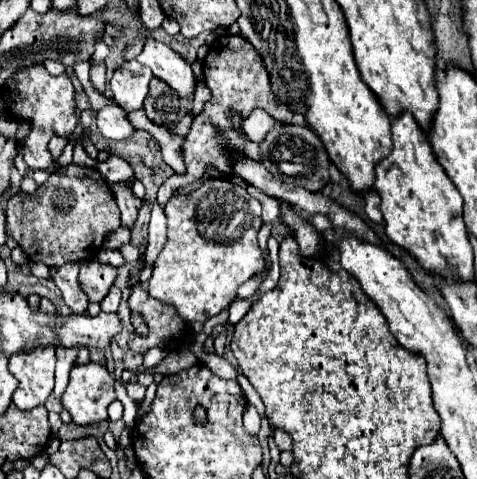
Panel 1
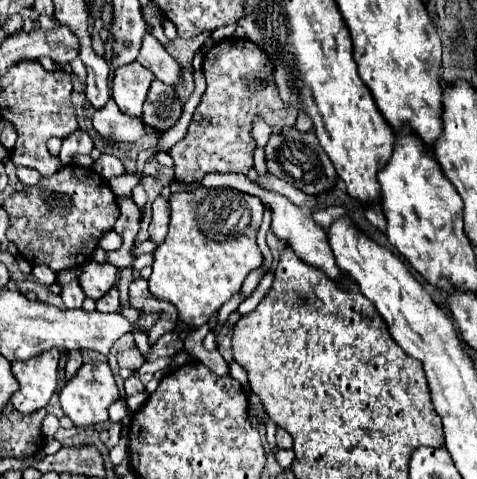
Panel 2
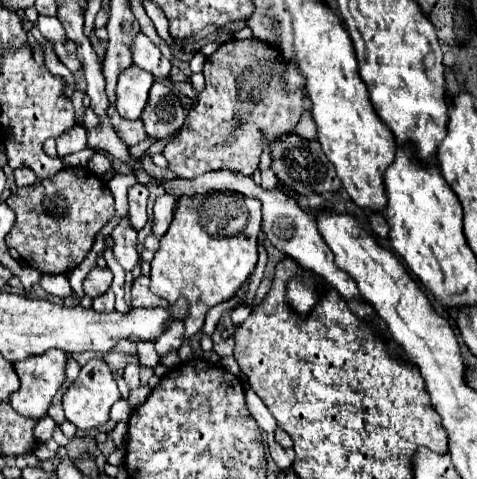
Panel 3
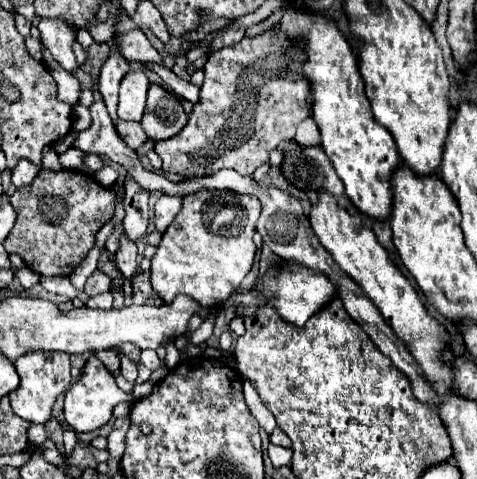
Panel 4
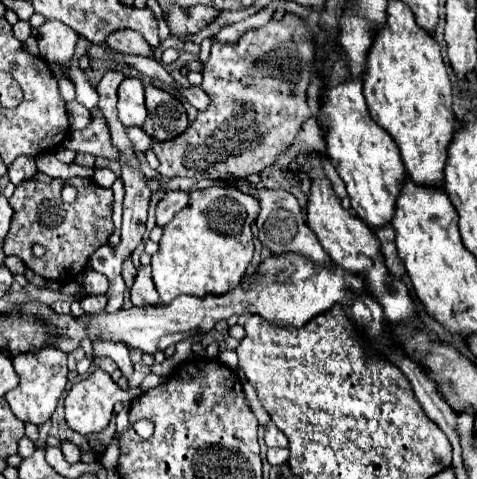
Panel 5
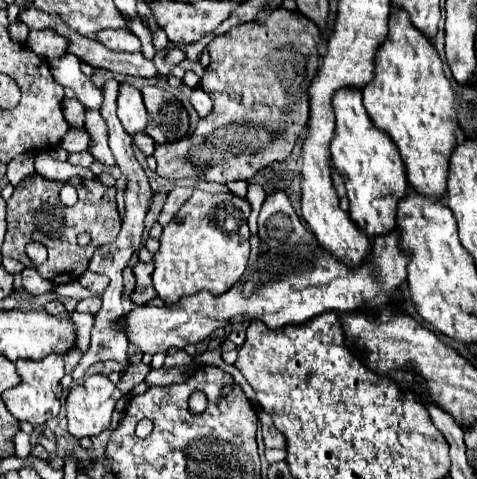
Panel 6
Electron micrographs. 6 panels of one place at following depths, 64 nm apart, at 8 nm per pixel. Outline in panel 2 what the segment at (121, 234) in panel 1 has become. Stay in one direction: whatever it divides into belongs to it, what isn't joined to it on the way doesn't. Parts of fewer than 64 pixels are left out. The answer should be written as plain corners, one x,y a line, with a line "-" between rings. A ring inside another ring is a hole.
112,230
112,232
106,232
102,238
100,238
100,244
98,244
104,252
110,252
110,250
116,250
120,246
120,236

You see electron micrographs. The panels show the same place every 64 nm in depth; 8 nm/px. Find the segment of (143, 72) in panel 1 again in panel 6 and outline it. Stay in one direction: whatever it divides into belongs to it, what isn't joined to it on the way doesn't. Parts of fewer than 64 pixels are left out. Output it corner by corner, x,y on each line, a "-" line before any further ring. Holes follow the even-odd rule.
120,84
118,118
130,136
136,136
146,128
146,108
142,102
142,94
130,84

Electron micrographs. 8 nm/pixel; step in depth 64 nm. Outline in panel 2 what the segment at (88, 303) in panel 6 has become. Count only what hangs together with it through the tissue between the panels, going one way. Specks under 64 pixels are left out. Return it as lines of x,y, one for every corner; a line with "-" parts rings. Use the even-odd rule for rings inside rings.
110,288
108,294
104,294
100,300
96,300
96,310
98,312
116,312
120,308
118,302
118,290

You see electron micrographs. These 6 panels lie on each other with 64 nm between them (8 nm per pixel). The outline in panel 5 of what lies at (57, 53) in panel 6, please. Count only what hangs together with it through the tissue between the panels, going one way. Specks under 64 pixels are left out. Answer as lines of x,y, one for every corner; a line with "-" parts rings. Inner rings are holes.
46,20
38,28
36,40
38,40
40,58
44,58
46,62
66,64
74,54
78,34
72,32
72,28
60,24
58,20

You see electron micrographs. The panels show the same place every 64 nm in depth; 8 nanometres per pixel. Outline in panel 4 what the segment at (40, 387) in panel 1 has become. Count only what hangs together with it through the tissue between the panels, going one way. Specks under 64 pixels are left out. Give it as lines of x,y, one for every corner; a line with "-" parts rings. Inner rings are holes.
28,352
20,356
14,366
20,376
20,386
8,394
14,414
32,424
48,422
56,398
70,386
70,356
64,352

